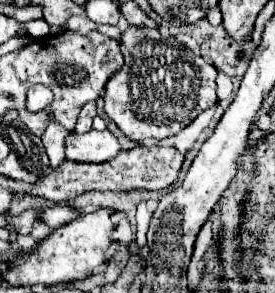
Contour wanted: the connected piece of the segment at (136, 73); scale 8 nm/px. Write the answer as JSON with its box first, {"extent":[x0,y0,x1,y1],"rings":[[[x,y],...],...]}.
{"extent":[103,26,217,142],"rings":[[[147,26],[147,28],[127,28],[121,38],[121,48],[125,56],[123,68],[107,82],[103,100],[105,100],[105,112],[107,116],[119,126],[119,130],[135,140],[143,142],[145,138],[169,138],[175,136],[179,130],[189,126],[197,114],[205,108],[217,106],[217,68],[209,64],[203,56],[199,56],[195,50],[187,48],[179,40],[175,40],[171,34],[161,30],[159,26]]]}

